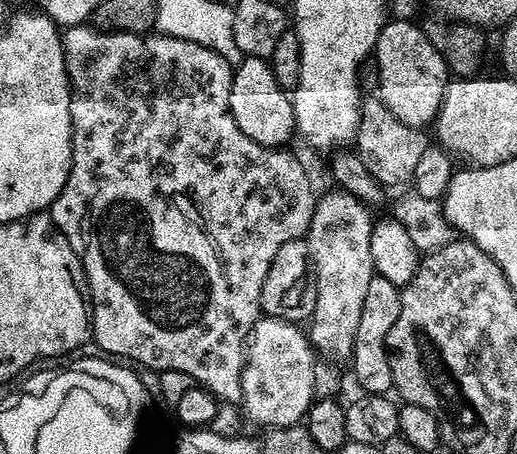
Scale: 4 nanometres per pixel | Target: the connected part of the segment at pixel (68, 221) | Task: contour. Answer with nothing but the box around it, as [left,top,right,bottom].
[47,23,315,402]

